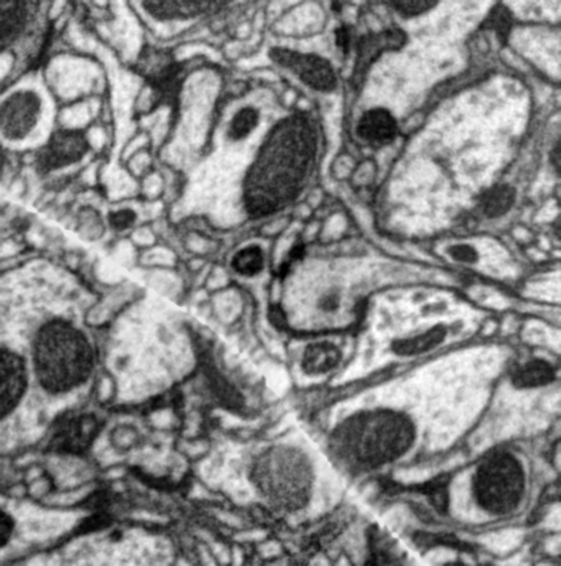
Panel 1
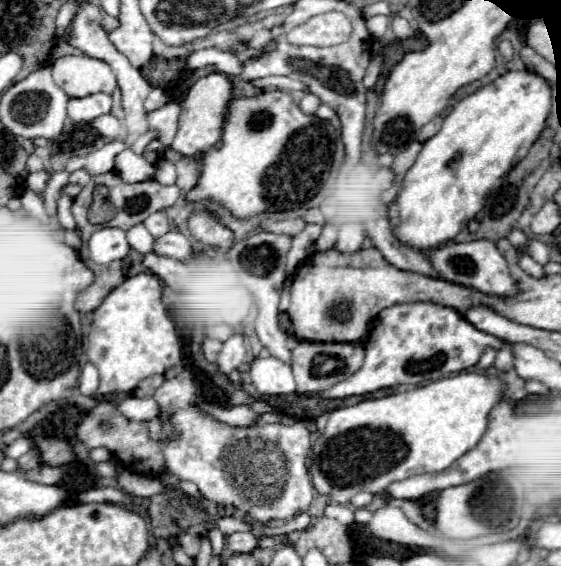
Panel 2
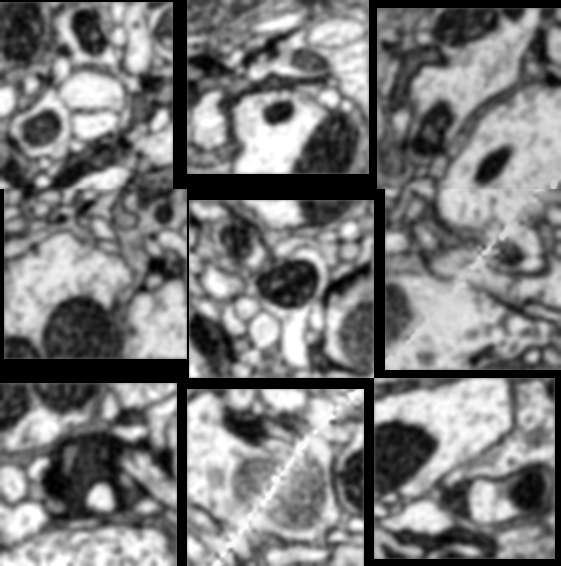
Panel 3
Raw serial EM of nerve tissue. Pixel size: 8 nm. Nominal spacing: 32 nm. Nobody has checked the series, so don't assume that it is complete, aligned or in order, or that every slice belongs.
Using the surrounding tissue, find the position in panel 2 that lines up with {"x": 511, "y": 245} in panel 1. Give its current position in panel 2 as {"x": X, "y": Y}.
{"x": 510, "y": 256}

